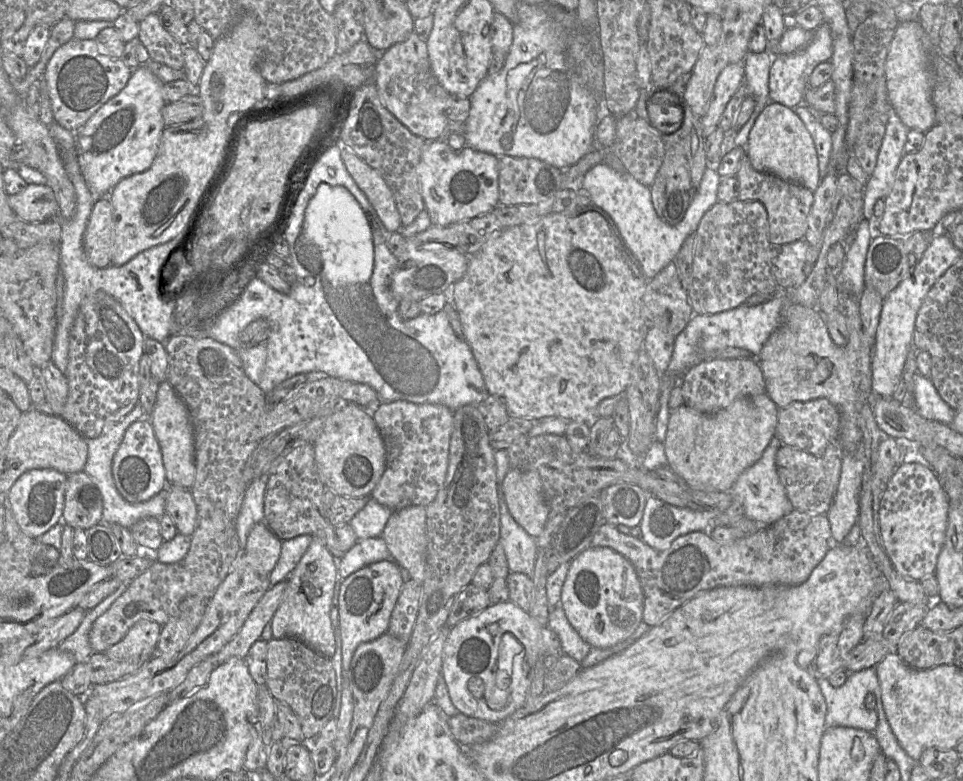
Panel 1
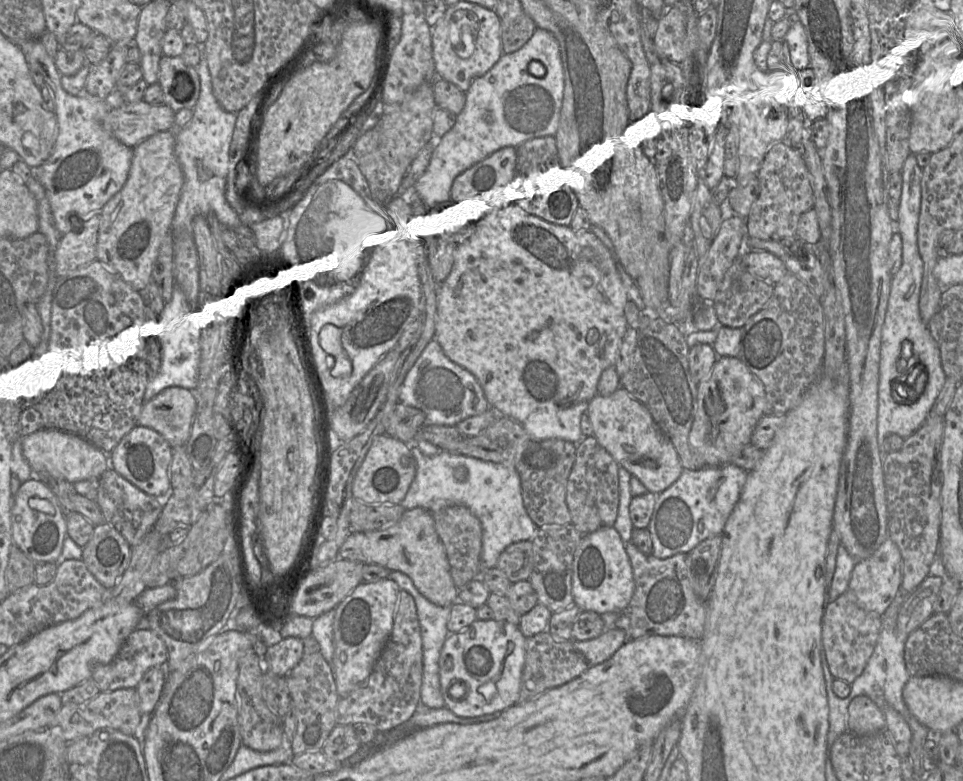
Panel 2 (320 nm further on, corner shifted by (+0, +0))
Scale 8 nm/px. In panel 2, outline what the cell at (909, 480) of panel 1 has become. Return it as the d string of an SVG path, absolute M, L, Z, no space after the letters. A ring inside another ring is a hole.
M889 537L869 558L856 561L849 582L849 590L861 608L882 616L901 591L902 556L898 546Z

